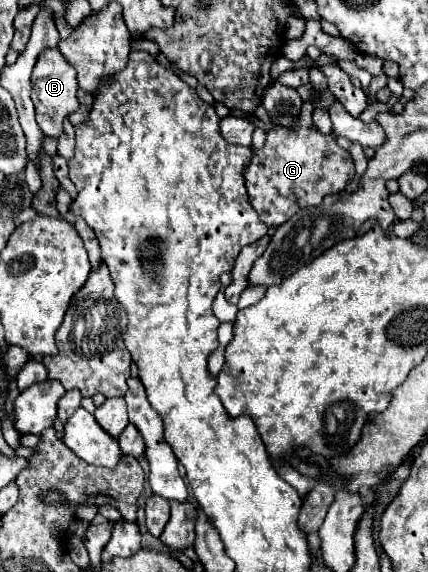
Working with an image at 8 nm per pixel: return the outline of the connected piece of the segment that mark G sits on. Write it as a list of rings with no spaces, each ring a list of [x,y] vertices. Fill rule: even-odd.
[[[306,101],[300,111],[300,125],[296,129],[288,127],[274,127],[266,133],[266,143],[262,149],[254,149],[252,159],[248,167],[244,169],[244,179],[246,179],[246,189],[250,195],[250,203],[260,215],[260,219],[268,227],[280,227],[286,223],[296,211],[312,205],[320,205],[326,195],[332,193],[342,193],[346,185],[356,177],[354,173],[354,163],[352,157],[346,149],[342,149],[332,135],[322,135],[314,123],[312,123],[312,101]]]

